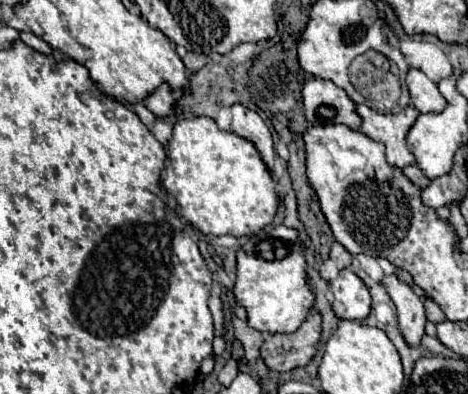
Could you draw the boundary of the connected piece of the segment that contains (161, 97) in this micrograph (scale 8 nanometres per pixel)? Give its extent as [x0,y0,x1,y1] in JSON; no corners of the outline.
[146,85,182,117]

